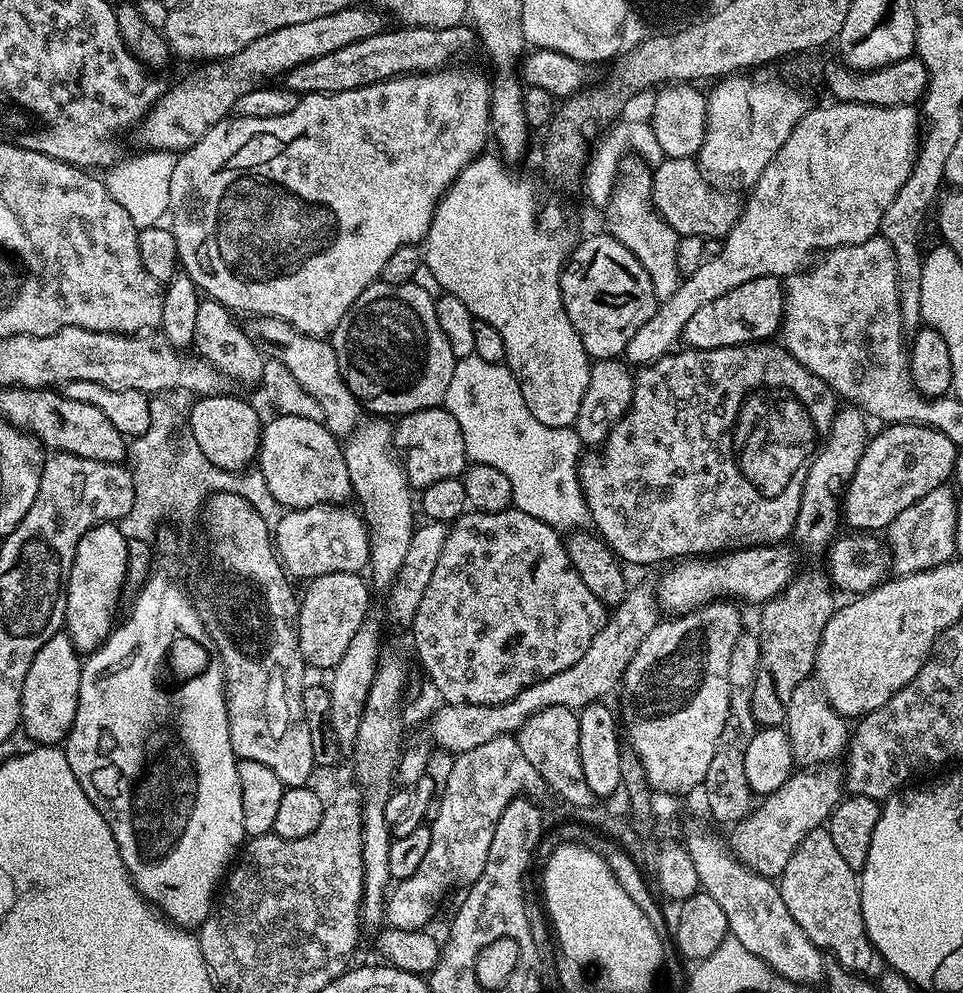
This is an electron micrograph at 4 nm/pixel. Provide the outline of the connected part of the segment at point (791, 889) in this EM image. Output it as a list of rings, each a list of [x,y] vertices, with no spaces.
[[[818,827],[806,834],[780,873],[778,887],[782,902],[786,902],[786,910],[790,910],[794,922],[802,926],[810,942],[831,954],[845,968],[867,973],[874,949],[862,918],[858,872],[842,859],[842,853],[835,848],[834,838],[830,838],[827,830]]]

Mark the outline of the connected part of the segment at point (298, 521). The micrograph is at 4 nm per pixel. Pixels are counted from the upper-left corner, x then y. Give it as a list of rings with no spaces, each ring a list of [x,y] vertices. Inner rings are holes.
[[[325,504],[285,511],[274,528],[274,547],[284,571],[301,582],[322,574],[363,573],[369,567],[368,526],[361,513],[351,512],[348,506]]]

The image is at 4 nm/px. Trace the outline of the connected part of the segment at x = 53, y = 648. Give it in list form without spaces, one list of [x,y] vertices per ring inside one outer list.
[[[64,634],[51,636],[42,650],[34,654],[34,662],[30,662],[30,670],[26,670],[20,703],[22,732],[36,740],[32,742],[40,746],[56,746],[67,737],[78,710],[81,667],[81,653],[72,647],[71,640]]]

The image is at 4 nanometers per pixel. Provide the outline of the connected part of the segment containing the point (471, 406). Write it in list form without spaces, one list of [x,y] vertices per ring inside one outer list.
[[[474,354],[459,357],[450,378],[450,386],[446,390],[443,407],[448,409],[462,430],[467,459],[477,464],[494,466],[494,470],[502,470],[502,474],[510,478],[512,503],[518,511],[530,514],[560,530],[580,530],[584,523],[589,523],[586,492],[585,489],[580,489],[580,476],[576,473],[582,445],[575,427],[555,428],[538,422],[538,418],[530,414],[530,406],[526,406],[526,398],[522,398],[520,383],[511,368],[504,364],[491,364]]]

